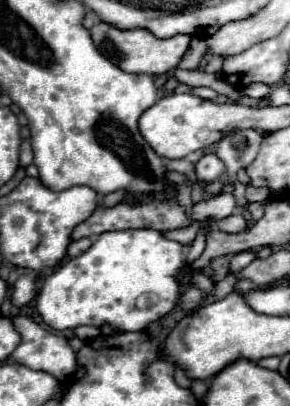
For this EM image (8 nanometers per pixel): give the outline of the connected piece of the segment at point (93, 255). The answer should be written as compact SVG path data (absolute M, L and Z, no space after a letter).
M120 230L100 234L94 244L76 258L58 266L36 296L36 308L42 322L54 330L74 330L78 326L112 326L120 332L140 332L150 322L166 316L180 302L180 272L186 266L184 246L168 240L156 230Z

